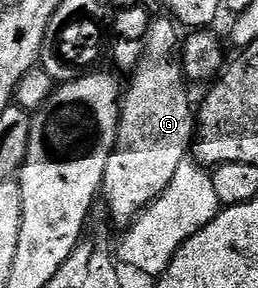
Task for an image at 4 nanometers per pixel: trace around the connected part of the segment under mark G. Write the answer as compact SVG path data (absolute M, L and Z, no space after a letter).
M155 18L148 24L148 30L143 38L143 54L137 65L131 71L133 80L129 88L124 88L123 98L119 103L119 118L117 120L117 145L109 154L107 173L103 184L103 203L109 206L109 215L117 223L128 225L153 203L167 189L171 177L175 177L175 169L187 157L191 144L195 139L195 111L189 108L189 95L185 92L186 76L182 64L175 58L168 59L173 46L177 43L179 27L172 18Z

